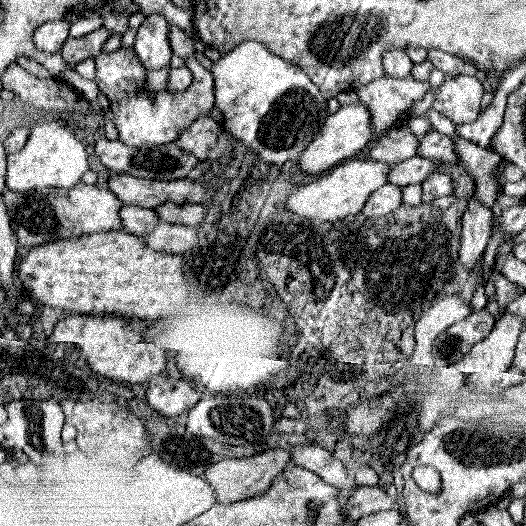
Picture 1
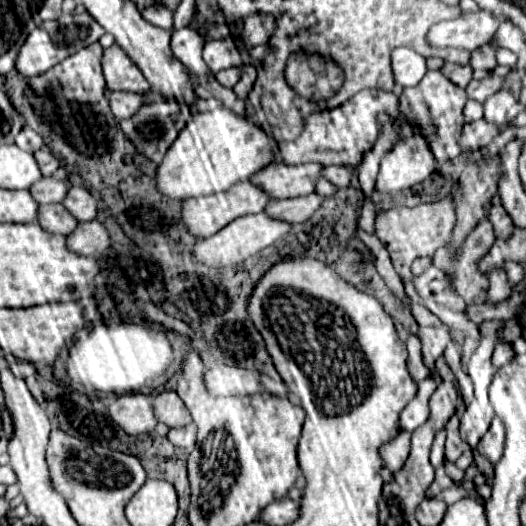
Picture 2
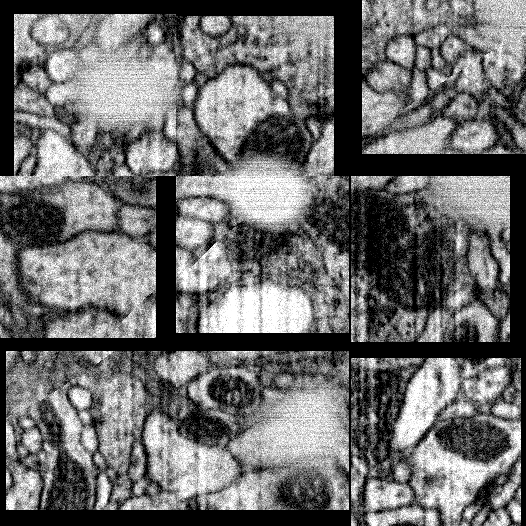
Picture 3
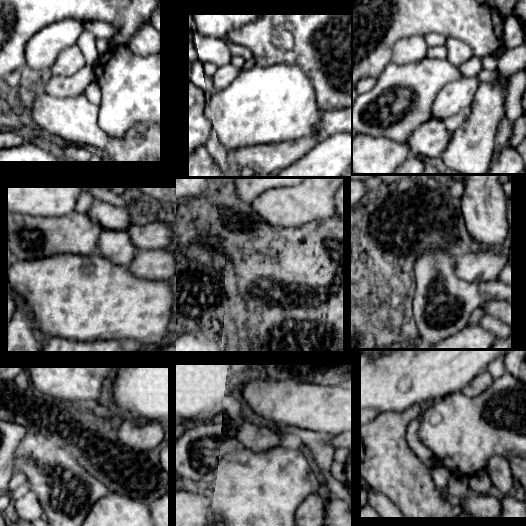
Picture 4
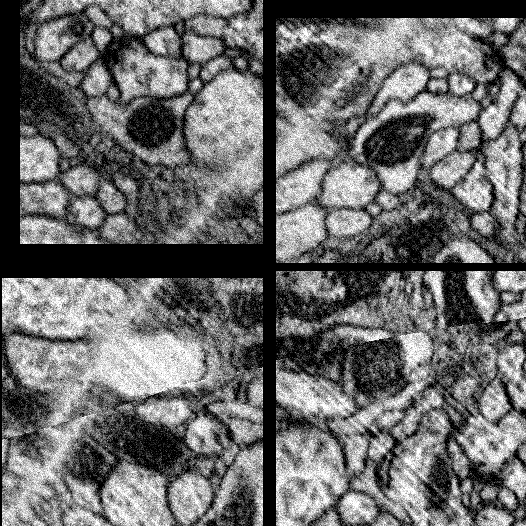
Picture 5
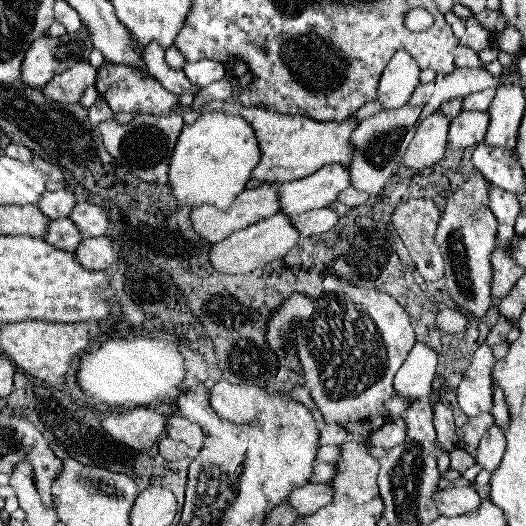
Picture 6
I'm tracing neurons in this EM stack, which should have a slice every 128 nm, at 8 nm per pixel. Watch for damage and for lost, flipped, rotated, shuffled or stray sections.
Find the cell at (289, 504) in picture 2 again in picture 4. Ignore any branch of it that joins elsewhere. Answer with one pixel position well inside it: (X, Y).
(340, 517)

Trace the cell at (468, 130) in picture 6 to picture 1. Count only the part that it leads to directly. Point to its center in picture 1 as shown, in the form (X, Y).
(400, 144)

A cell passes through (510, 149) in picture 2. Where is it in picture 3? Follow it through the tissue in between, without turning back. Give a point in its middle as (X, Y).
(464, 107)

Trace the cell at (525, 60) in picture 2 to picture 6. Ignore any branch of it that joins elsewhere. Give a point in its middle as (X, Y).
(525, 66)

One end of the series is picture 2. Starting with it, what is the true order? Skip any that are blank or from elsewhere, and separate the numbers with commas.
2, 6, 5, 4, 1, 3

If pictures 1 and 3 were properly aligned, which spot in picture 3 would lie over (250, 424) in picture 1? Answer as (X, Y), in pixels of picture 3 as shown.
(250, 396)

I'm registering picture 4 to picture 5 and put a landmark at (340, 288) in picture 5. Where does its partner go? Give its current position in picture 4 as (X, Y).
(327, 273)

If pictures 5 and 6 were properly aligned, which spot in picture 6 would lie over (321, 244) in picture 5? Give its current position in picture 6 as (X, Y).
(309, 245)

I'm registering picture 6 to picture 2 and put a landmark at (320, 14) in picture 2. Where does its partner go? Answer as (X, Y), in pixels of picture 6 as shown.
(312, 29)

